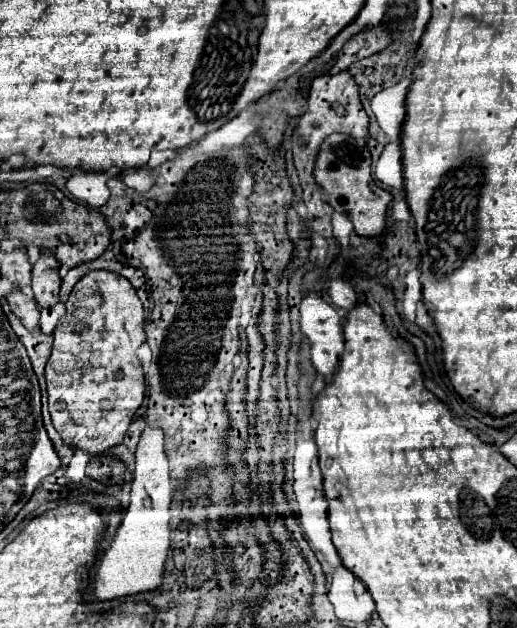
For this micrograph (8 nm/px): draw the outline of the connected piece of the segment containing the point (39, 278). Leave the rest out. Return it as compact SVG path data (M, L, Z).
M44 252L40 254L40 260L36 262L32 270L32 292L34 300L40 310L52 308L60 302L60 276L58 276L58 262L52 258L52 254Z

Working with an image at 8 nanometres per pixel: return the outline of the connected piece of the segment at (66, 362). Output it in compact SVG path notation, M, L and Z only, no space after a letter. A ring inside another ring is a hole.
M88 272L70 292L66 314L58 320L54 330L52 356L46 364L46 384L52 424L60 432L62 440L74 450L82 450L88 456L98 456L124 442L130 422L146 396L146 378L142 362L136 356L136 350L146 342L144 322L146 314L136 290L126 278L114 272Z

